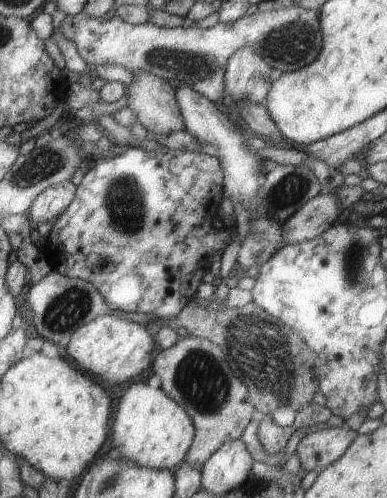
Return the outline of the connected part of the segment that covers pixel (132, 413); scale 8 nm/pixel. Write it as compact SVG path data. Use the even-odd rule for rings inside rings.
M140 382L129 385L113 417L113 447L120 449L123 458L145 468L175 469L186 459L194 441L195 429L190 415L161 387L153 389Z

